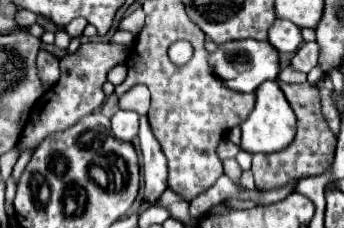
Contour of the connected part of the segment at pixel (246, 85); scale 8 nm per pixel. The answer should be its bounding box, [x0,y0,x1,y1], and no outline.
[210,39,280,93]

